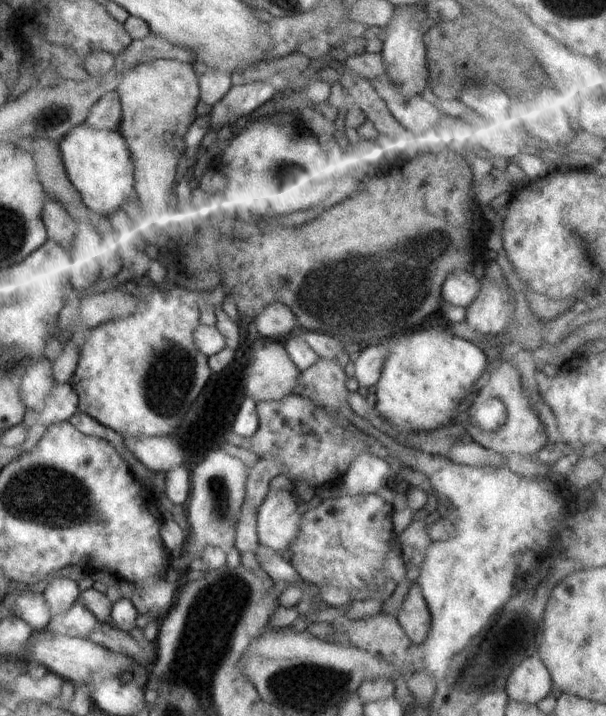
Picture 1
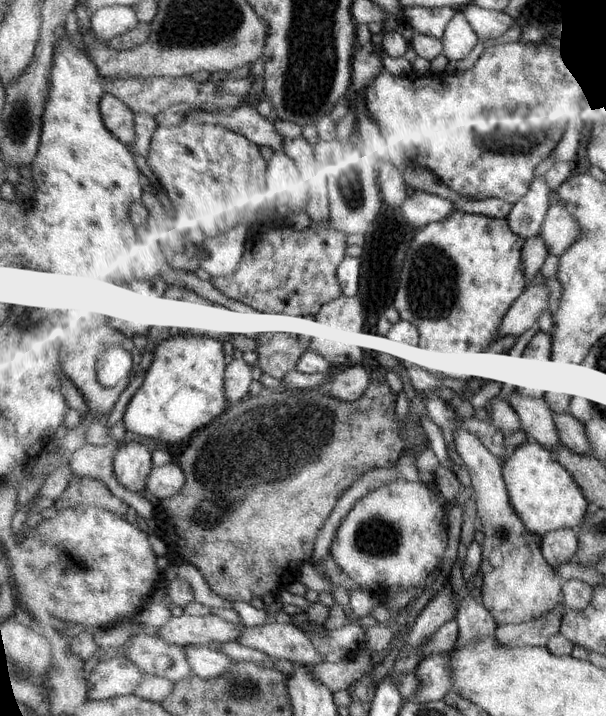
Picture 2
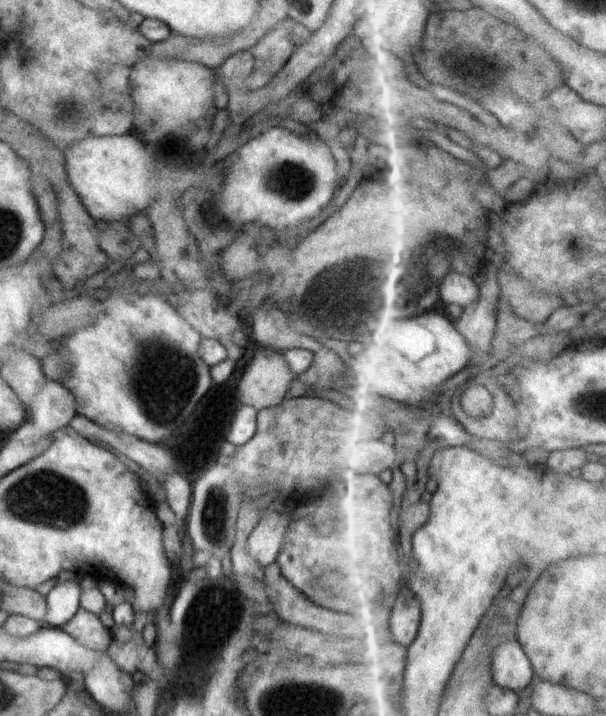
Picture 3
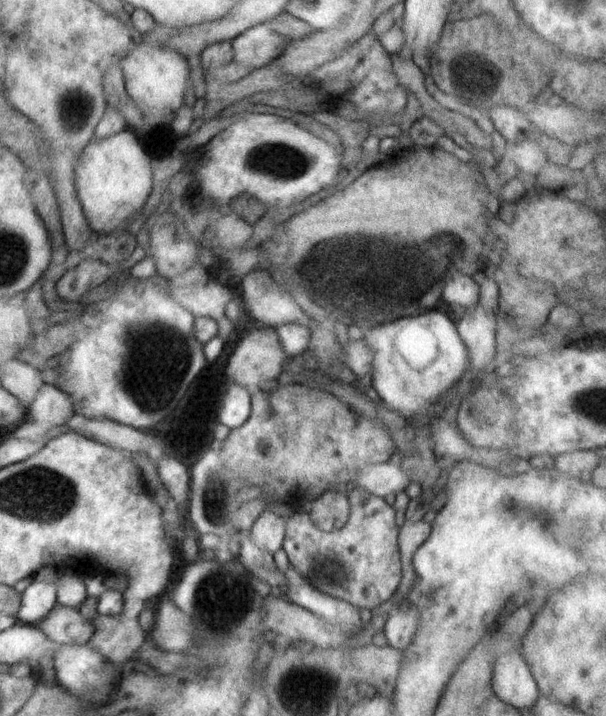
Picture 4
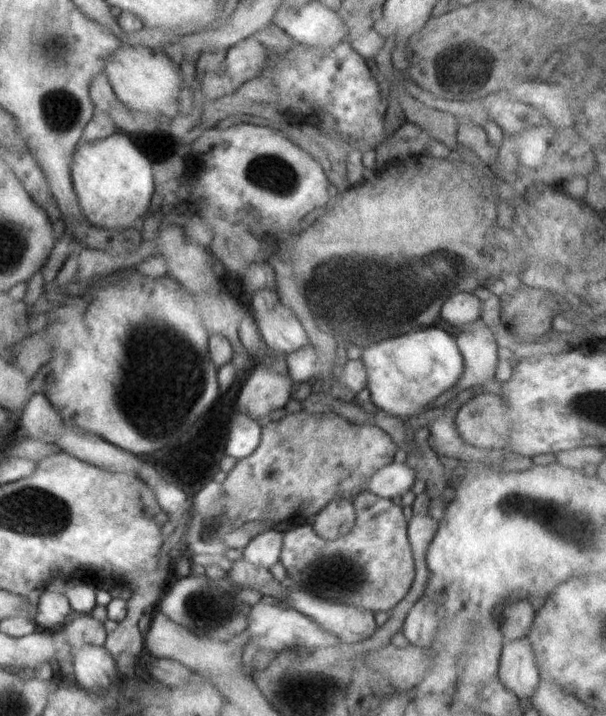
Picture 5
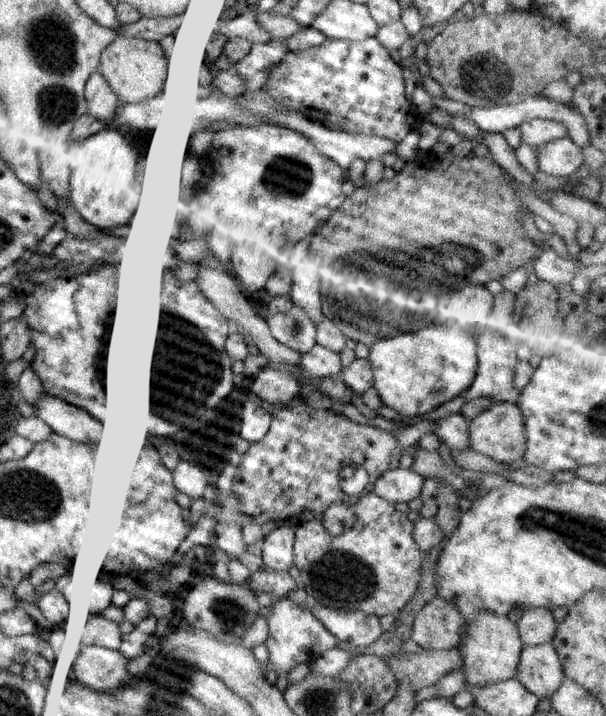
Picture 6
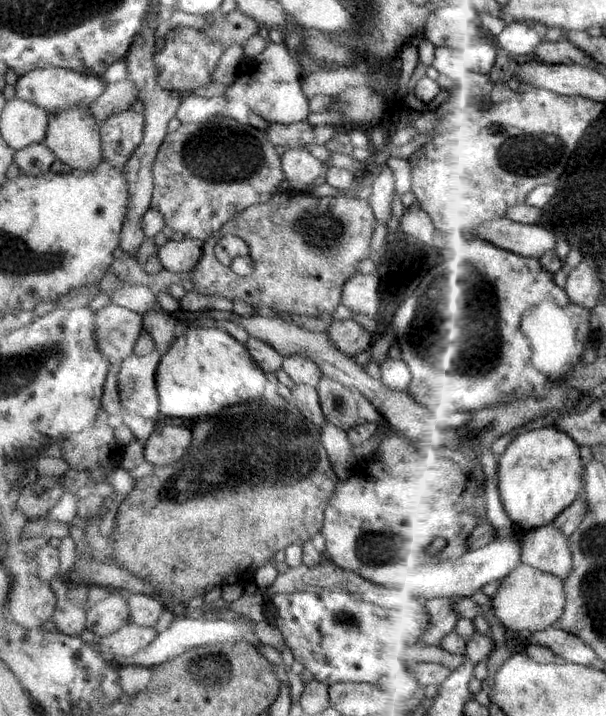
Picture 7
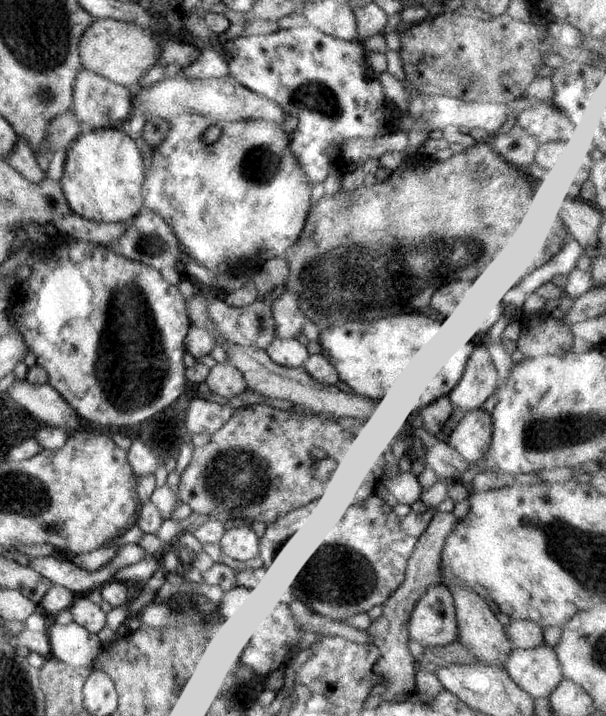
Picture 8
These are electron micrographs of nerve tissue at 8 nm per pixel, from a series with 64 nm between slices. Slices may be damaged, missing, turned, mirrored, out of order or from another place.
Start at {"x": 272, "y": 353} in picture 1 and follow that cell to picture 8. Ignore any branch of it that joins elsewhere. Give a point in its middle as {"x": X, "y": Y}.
{"x": 225, "y": 379}

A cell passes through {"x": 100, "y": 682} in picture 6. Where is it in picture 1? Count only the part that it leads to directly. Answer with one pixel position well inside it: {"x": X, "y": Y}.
{"x": 121, "y": 700}

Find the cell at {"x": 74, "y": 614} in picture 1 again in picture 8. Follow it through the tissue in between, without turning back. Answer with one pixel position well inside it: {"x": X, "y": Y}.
{"x": 86, "y": 613}

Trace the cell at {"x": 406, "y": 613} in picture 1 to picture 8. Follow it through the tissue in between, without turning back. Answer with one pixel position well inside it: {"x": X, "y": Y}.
{"x": 434, "y": 622}

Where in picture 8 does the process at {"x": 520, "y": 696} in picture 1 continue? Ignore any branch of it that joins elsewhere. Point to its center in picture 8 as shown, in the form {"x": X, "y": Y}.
{"x": 537, "y": 673}

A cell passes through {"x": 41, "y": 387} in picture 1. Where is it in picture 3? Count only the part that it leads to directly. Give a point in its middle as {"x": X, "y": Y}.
{"x": 24, "y": 375}

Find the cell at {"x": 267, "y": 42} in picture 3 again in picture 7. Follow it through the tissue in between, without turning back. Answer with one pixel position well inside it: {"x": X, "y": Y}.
{"x": 443, "y": 618}

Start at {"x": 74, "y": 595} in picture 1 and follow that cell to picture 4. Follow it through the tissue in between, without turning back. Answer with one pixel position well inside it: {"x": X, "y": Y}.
{"x": 37, "y": 601}

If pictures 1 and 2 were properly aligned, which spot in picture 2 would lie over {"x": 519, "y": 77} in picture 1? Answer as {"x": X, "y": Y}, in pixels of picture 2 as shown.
{"x": 194, "y": 699}

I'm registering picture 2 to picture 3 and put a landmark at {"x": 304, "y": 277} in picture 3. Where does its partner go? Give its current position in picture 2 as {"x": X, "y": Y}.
{"x": 338, "y": 441}

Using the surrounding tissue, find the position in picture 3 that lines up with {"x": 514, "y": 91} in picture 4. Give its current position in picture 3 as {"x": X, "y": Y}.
{"x": 525, "y": 87}

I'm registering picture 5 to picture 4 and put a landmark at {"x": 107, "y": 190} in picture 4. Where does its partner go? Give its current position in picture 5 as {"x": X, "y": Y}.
{"x": 104, "y": 185}

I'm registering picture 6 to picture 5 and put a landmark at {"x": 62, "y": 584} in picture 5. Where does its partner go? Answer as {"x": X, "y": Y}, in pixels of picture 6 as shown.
{"x": 58, "y": 578}

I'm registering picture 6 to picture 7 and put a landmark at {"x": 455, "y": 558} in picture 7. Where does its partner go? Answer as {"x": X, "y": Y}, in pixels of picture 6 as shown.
{"x": 218, "y": 133}

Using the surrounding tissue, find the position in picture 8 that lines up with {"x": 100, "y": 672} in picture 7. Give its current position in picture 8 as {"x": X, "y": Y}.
{"x": 574, "y": 104}

